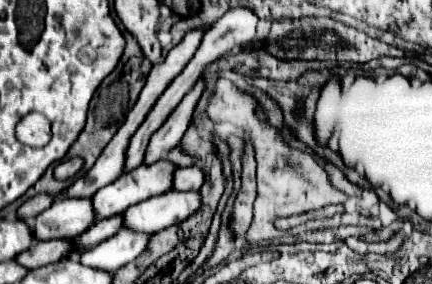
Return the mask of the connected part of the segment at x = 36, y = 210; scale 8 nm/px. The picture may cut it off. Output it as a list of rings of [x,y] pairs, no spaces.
[[[39,193],[39,195],[35,195],[35,197],[31,197],[31,199],[27,199],[21,207],[19,207],[19,211],[17,211],[17,215],[21,217],[21,219],[25,219],[25,221],[31,221],[33,217],[37,217],[39,213],[43,213],[49,205],[53,205],[53,195],[49,195],[49,193]]]

